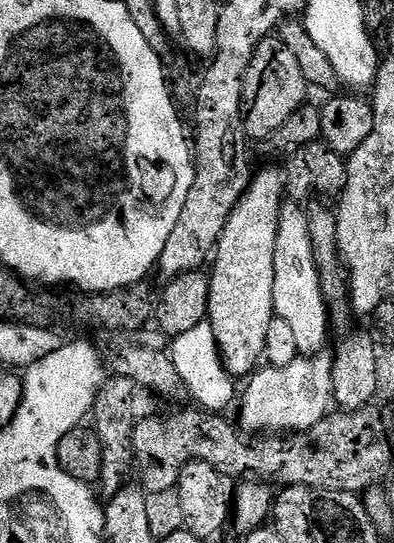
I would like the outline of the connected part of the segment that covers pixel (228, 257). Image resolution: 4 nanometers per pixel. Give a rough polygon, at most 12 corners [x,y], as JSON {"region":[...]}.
{"region":[[259,169],[212,262],[208,320],[234,376],[276,317],[284,171]]}

